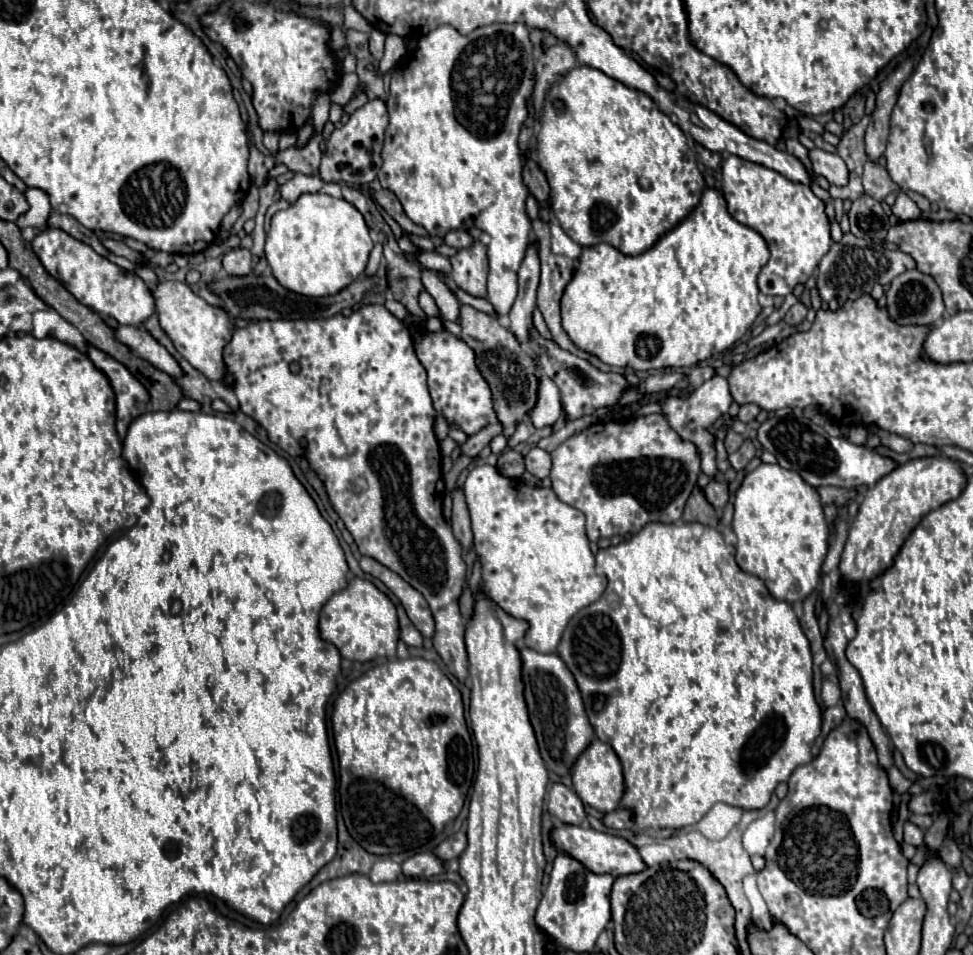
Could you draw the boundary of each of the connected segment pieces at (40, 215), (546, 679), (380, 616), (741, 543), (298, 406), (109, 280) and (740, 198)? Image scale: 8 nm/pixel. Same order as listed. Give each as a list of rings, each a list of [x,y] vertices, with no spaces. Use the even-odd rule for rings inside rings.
[[[27,189],[25,191],[25,197],[29,199],[29,205],[31,205],[31,211],[27,211],[25,215],[21,215],[21,219],[17,221],[17,225],[23,229],[23,227],[35,227],[39,225],[39,229],[45,227],[45,219],[49,215],[49,197],[43,193],[43,191],[37,191],[37,189]]]
[[[521,647],[521,679],[523,679],[523,697],[529,711],[529,721],[535,729],[539,743],[539,753],[547,769],[557,775],[567,775],[577,755],[591,743],[593,727],[585,715],[579,687],[567,669],[565,661],[557,653],[539,653],[529,647]]]
[[[351,579],[345,589],[335,593],[321,609],[319,617],[321,639],[333,643],[341,657],[349,661],[373,661],[377,657],[395,657],[399,641],[399,623],[395,605],[367,579]]]
[[[761,463],[755,471],[747,473],[743,483],[739,485],[735,493],[735,515],[733,515],[733,531],[737,535],[737,565],[763,579],[769,593],[775,599],[793,603],[793,601],[803,601],[821,581],[821,563],[827,553],[827,537],[829,537],[829,527],[823,515],[823,503],[815,487],[805,483],[797,471],[783,469],[781,465],[769,465]]]
[[[363,305],[359,311],[355,311],[351,317],[335,315],[333,319],[319,319],[319,321],[253,321],[243,329],[237,329],[231,337],[231,341],[223,349],[223,363],[225,363],[225,377],[223,385],[231,387],[239,399],[239,407],[245,415],[255,419],[269,435],[269,439],[279,445],[285,453],[291,457],[305,457],[309,461],[309,467],[317,473],[317,477],[323,481],[325,491],[329,495],[329,501],[337,515],[343,519],[347,531],[353,535],[361,555],[373,557],[381,565],[389,567],[393,573],[403,577],[413,589],[417,589],[425,601],[431,607],[433,619],[435,619],[435,633],[433,633],[433,647],[441,655],[447,669],[459,679],[465,681],[467,677],[467,651],[465,651],[465,623],[461,619],[459,611],[459,597],[463,593],[465,585],[465,563],[461,559],[461,545],[453,539],[449,523],[443,519],[441,507],[443,507],[443,473],[441,473],[441,451],[439,441],[433,433],[433,421],[435,421],[435,409],[431,405],[431,397],[427,391],[427,373],[413,351],[413,341],[407,325],[399,321],[395,315],[391,315],[385,305]],[[291,363],[297,363],[301,367],[299,373],[293,373],[289,369]],[[301,439],[307,441],[307,445],[301,445]]]
[[[43,231],[35,235],[31,247],[43,263],[45,271],[59,283],[63,283],[63,287],[91,311],[109,315],[119,325],[131,327],[143,325],[155,313],[155,299],[149,287],[137,275],[131,275],[115,263],[107,261],[105,257],[97,255],[89,245],[69,237],[65,231]]]
[[[729,155],[723,161],[723,195],[727,199],[729,213],[739,223],[759,231],[769,245],[771,259],[759,273],[759,291],[765,295],[789,295],[797,283],[805,283],[817,269],[821,257],[831,247],[829,219],[825,215],[825,203],[801,183],[793,183],[781,173],[763,165],[745,161],[737,155]]]

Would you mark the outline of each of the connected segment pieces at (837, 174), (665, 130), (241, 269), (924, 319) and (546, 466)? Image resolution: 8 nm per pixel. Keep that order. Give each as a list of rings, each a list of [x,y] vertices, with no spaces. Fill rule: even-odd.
[[[819,147],[809,151],[809,161],[813,165],[813,171],[821,177],[825,177],[833,185],[845,185],[847,183],[847,165],[837,153],[827,153]]]
[[[575,67],[549,89],[537,139],[539,167],[551,187],[551,209],[563,231],[581,247],[609,243],[623,255],[639,255],[685,219],[701,199],[705,181],[685,133],[649,95],[607,77],[599,69]]]
[[[243,247],[231,249],[223,255],[223,269],[229,275],[249,275],[251,273],[251,253]]]
[[[917,269],[897,275],[891,281],[889,289],[885,291],[885,297],[887,297],[885,309],[897,325],[935,325],[935,323],[939,323],[939,319],[945,313],[943,295],[941,295],[939,285],[935,283],[935,279],[931,275],[925,275]]]
[[[533,447],[525,455],[525,467],[531,475],[545,479],[545,477],[549,477],[549,471],[551,471],[551,455],[547,451],[543,451],[541,447]]]

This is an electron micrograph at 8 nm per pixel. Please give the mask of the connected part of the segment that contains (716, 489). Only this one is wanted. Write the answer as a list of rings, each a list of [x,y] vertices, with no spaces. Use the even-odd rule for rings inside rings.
[[[711,481],[705,489],[703,489],[707,501],[719,511],[725,507],[725,503],[729,501],[729,493],[727,493],[727,485],[723,481]]]

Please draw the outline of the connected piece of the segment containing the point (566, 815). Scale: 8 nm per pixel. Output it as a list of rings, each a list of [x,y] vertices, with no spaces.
[[[553,783],[549,789],[549,813],[569,825],[581,825],[585,821],[583,803],[577,793],[563,783]]]

